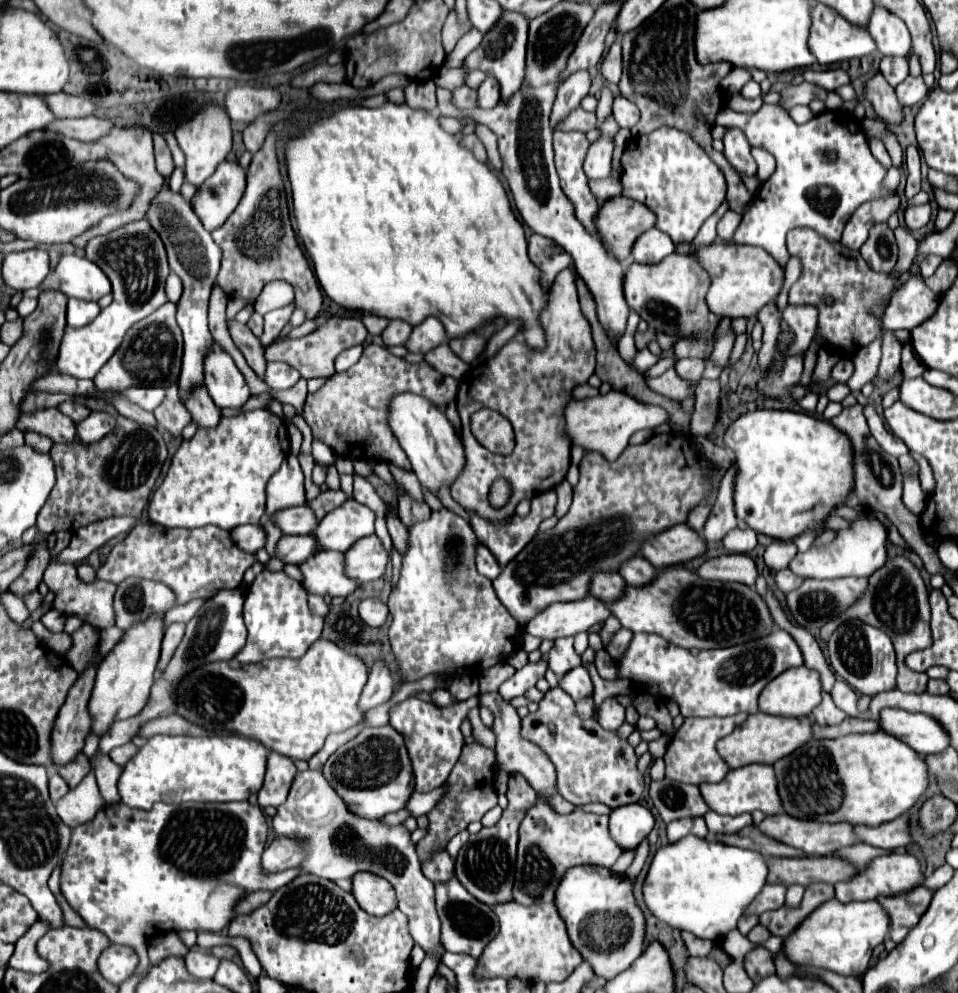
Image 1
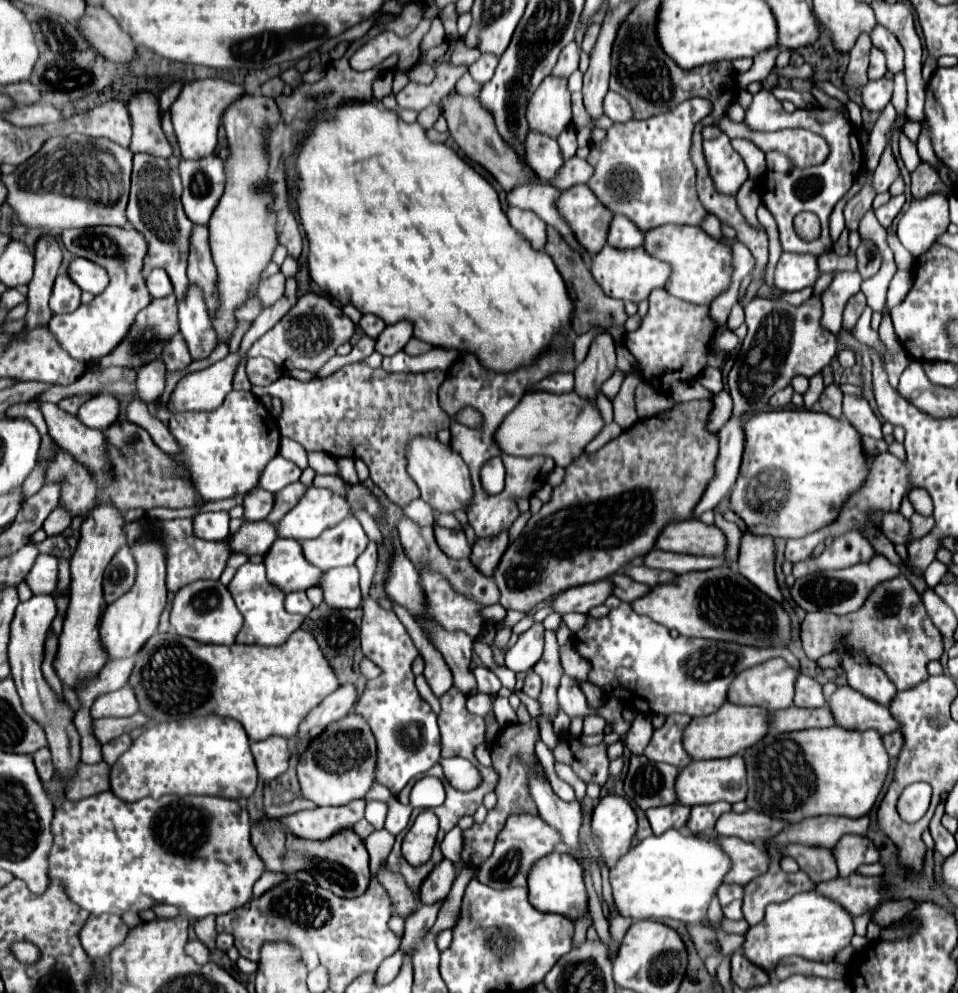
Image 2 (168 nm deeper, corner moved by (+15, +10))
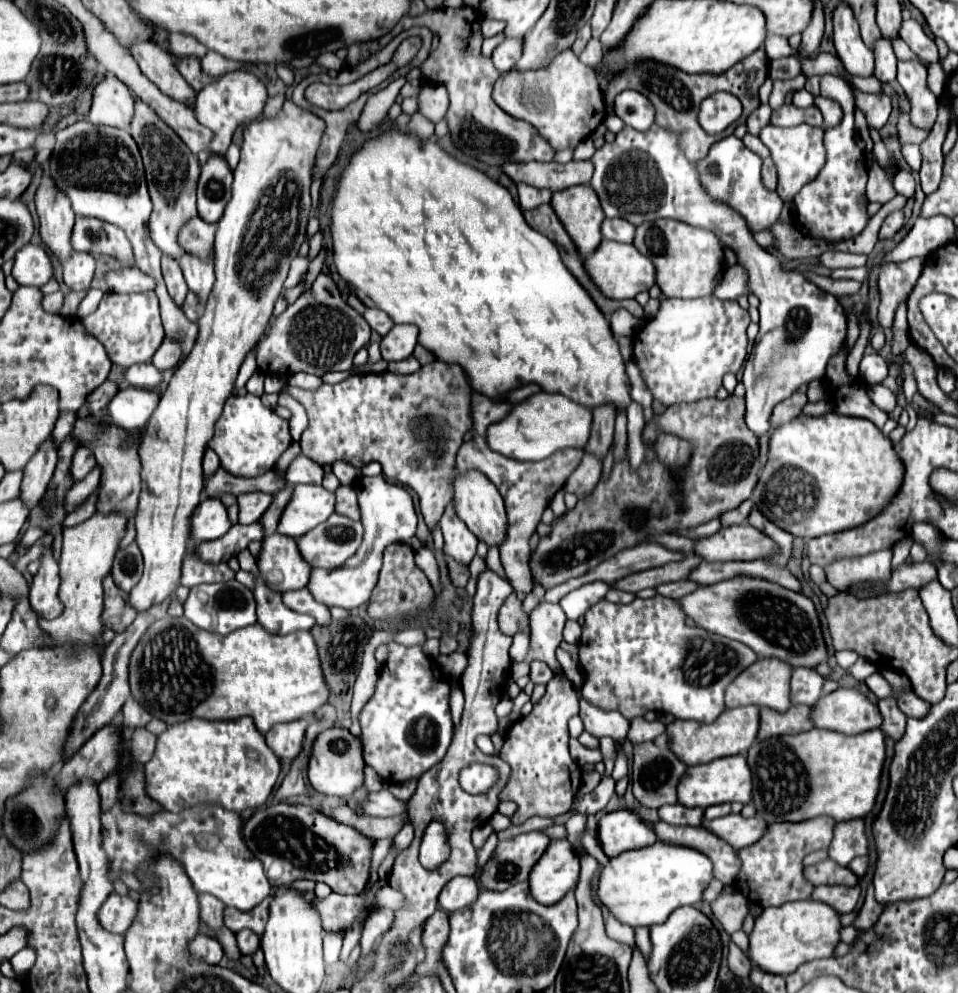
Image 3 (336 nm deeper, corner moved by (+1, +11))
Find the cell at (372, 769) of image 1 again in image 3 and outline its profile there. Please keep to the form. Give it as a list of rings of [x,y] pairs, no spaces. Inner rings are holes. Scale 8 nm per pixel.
[[[324,729],[312,743],[308,757],[308,779],[318,793],[350,797],[364,783],[362,743],[350,735],[348,729]]]

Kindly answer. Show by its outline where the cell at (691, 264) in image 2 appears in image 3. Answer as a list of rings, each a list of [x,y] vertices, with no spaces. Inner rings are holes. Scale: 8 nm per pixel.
[[[666,219],[666,221],[652,221],[650,225],[638,225],[634,235],[634,247],[650,257],[656,269],[656,285],[666,297],[678,299],[696,299],[712,295],[714,285],[722,275],[722,243],[714,233],[706,229],[686,225],[682,221]]]

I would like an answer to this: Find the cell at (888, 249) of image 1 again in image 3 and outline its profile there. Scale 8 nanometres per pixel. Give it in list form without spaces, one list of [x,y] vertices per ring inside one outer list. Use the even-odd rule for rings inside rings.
[[[918,257],[918,261],[904,261],[904,263],[890,263],[880,265],[880,311],[878,321],[884,327],[890,327],[896,315],[896,309],[900,303],[904,303],[914,289],[920,273],[924,267],[924,259]]]

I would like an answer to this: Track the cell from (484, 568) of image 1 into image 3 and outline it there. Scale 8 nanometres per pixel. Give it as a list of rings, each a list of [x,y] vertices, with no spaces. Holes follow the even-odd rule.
[[[450,501],[450,505],[446,507],[446,511],[440,519],[440,529],[446,535],[444,553],[448,557],[454,557],[454,561],[462,561],[462,563],[468,565],[476,555],[478,539],[466,527],[466,523],[462,523],[460,517],[454,513],[454,503],[452,501]]]

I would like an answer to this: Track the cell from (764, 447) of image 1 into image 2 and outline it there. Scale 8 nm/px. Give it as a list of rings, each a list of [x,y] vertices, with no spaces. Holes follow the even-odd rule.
[[[806,408],[756,412],[744,422],[744,436],[746,446],[740,476],[730,492],[730,508],[756,536],[788,540],[824,528],[868,474],[856,428],[824,412]]]

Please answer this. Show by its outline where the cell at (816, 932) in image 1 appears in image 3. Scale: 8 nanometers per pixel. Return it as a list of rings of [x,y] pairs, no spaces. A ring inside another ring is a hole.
[[[792,901],[780,907],[762,909],[758,915],[752,933],[748,935],[748,957],[750,961],[766,973],[788,975],[798,965],[810,959],[830,957],[836,943],[840,941],[840,917],[838,913],[820,901]]]

